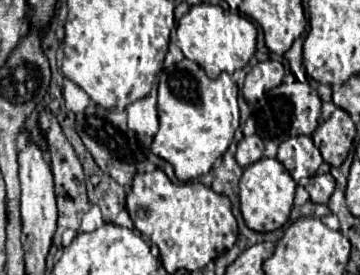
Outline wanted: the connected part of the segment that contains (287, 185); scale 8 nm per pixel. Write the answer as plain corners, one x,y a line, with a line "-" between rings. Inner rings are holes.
260,159
250,167
246,167
240,179
240,211
246,225
258,233
280,229
290,217
294,189
296,189
294,179
276,159

